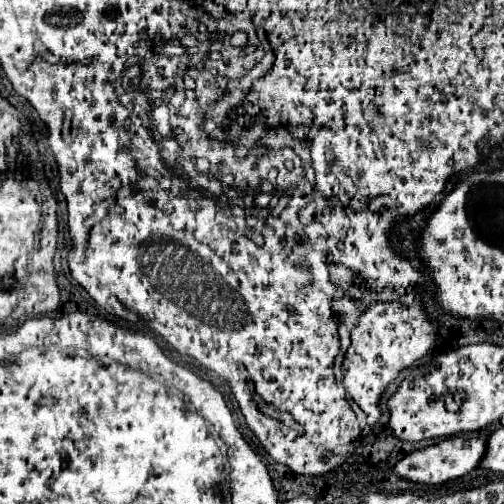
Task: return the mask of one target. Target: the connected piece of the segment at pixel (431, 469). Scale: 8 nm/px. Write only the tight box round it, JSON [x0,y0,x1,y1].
[392,438,484,486]

